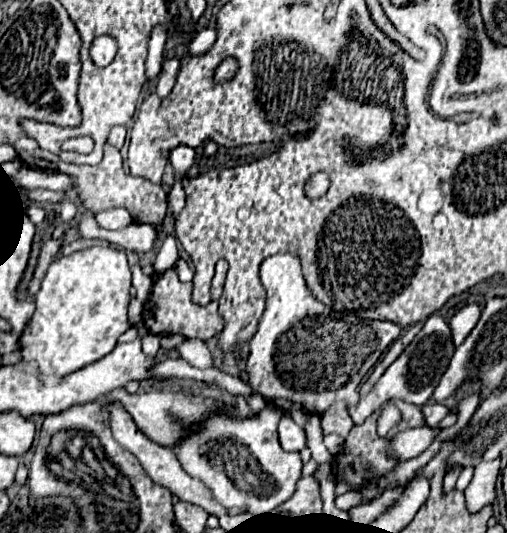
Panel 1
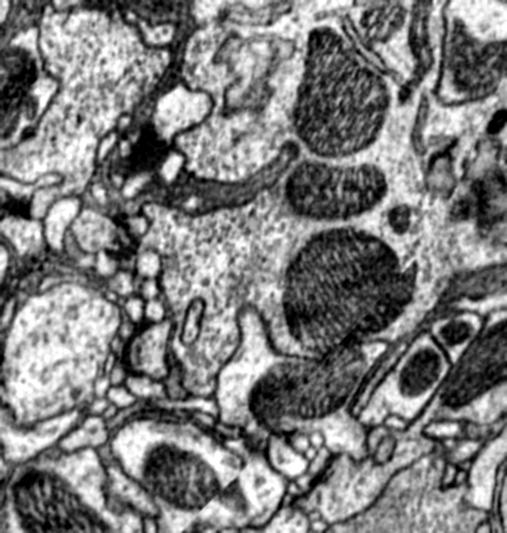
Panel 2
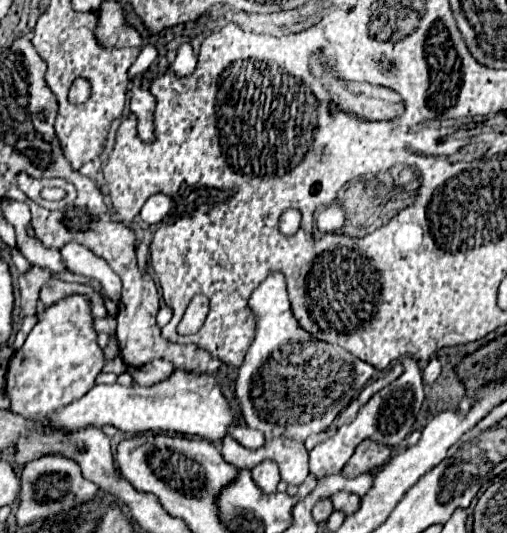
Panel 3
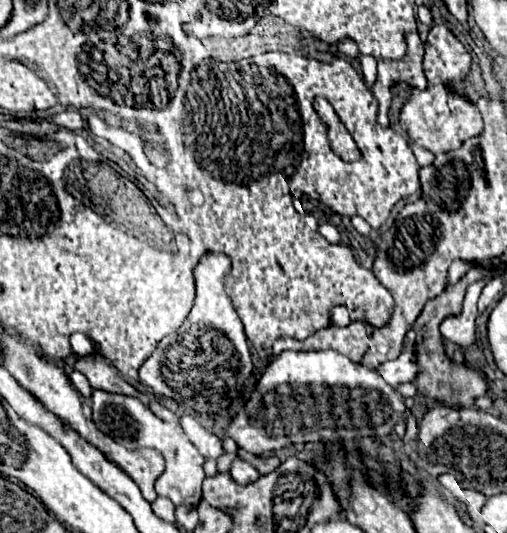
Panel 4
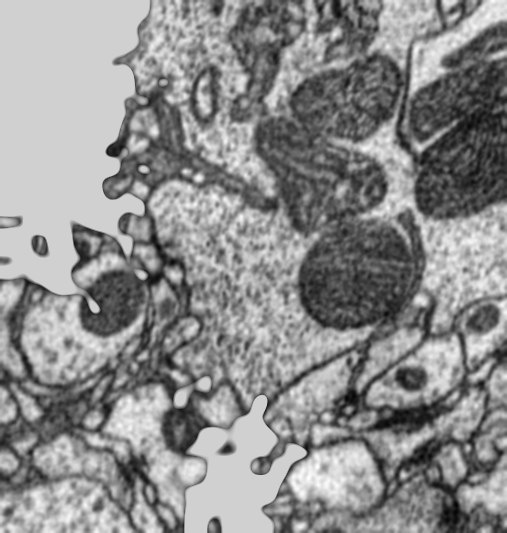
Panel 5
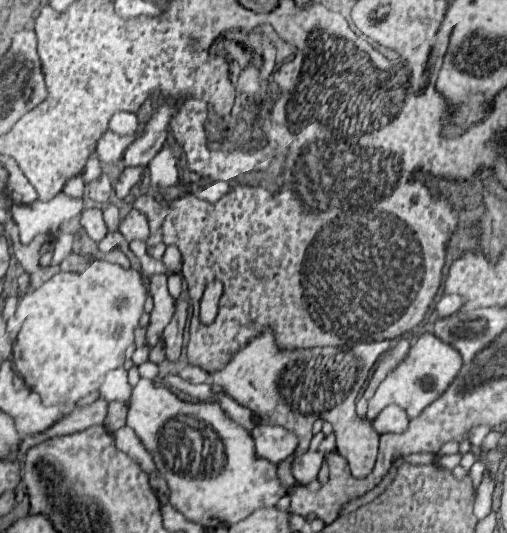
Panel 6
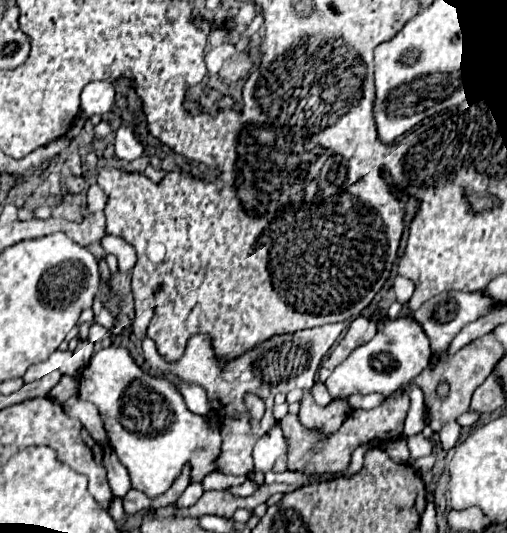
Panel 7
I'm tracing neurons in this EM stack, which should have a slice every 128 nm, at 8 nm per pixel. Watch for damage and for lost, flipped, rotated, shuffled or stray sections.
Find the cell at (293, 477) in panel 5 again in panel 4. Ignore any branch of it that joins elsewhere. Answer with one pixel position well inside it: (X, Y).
(242, 472)

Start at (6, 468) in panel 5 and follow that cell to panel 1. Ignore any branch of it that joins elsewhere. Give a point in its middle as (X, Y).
(0, 474)

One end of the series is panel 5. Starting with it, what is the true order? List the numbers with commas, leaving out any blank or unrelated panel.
5, 7, 6, 2, 1, 3, 4

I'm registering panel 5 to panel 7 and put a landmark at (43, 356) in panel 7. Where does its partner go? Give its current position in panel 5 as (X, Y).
(95, 380)

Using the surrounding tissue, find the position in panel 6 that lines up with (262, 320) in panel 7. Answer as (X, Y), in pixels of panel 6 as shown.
(302, 339)

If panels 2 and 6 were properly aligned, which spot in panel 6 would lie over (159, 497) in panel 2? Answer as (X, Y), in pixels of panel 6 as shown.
(175, 481)

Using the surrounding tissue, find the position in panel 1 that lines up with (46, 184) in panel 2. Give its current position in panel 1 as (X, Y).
(74, 139)

